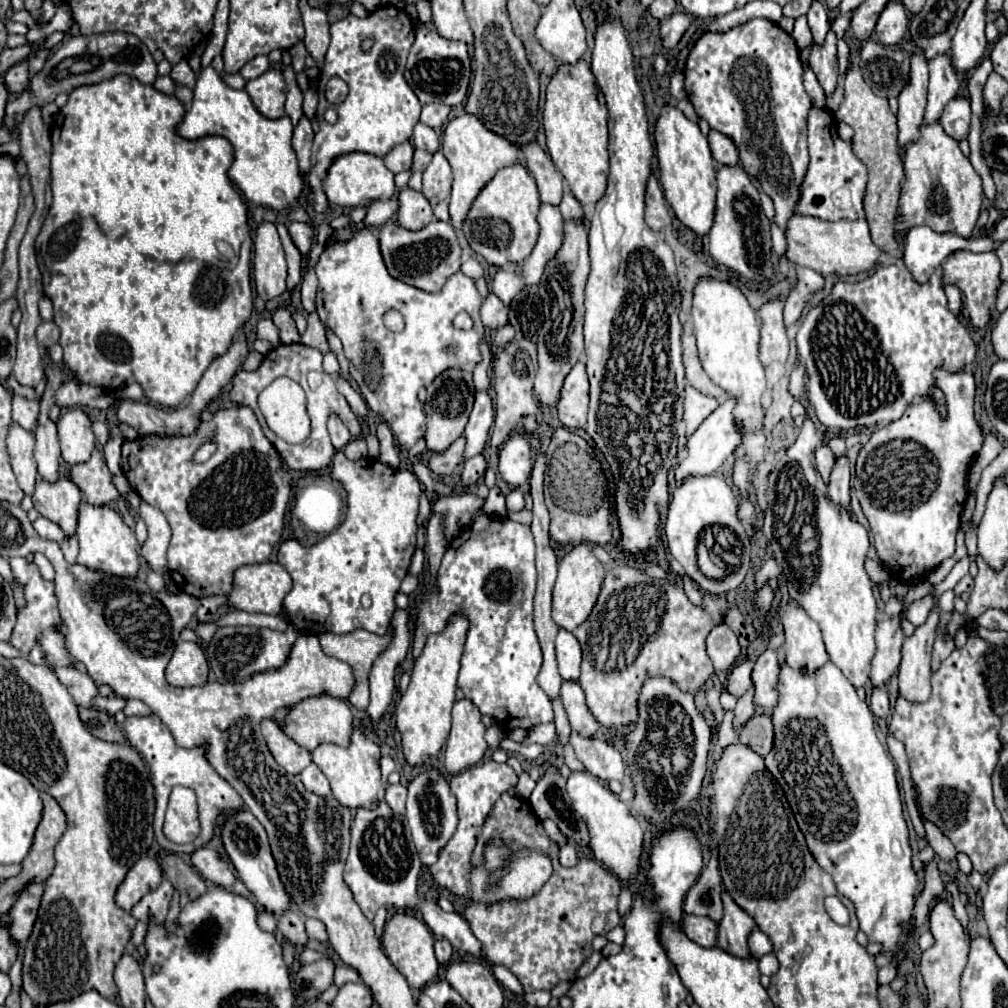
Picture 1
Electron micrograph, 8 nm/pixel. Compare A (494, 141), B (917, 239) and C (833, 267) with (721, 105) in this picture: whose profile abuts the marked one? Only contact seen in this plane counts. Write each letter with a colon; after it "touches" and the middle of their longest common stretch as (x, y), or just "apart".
A: apart
B: apart
C: touches (787, 220)

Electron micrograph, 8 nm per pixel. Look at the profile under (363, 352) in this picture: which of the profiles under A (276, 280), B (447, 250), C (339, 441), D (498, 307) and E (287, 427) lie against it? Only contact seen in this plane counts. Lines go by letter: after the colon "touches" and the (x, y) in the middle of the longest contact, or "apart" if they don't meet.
A: apart
B: touches (405, 281)
C: apart
D: touches (480, 316)
E: apart

